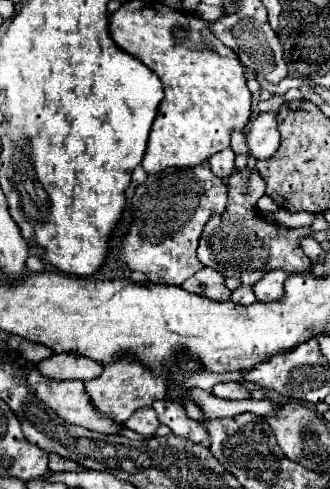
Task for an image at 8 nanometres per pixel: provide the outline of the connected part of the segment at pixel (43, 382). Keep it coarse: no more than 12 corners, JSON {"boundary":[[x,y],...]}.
{"boundary":[[26,371],[34,395],[72,425],[116,435],[122,423],[98,413],[84,381]]}

